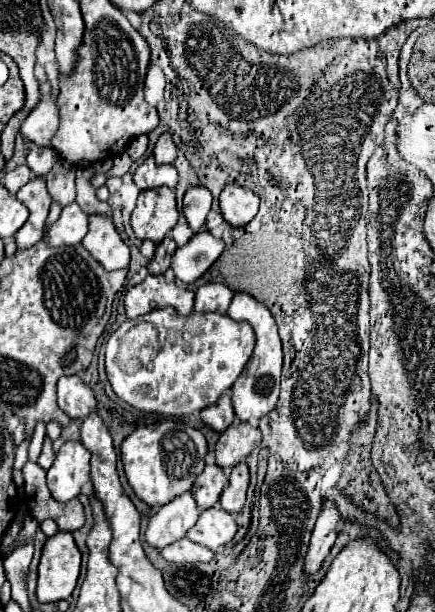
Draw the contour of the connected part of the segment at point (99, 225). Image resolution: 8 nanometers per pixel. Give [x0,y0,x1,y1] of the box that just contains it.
[83,215,129,271]

